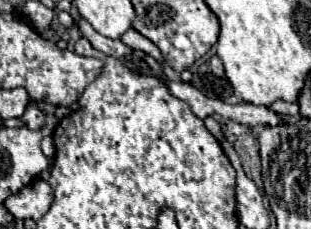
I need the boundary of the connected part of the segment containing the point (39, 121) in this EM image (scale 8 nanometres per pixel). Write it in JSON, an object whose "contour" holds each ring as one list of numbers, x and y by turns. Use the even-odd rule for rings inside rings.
{"contour":[[35,104,27,106,27,110,25,110,25,114,21,116,21,120,25,122,25,126,27,126,29,130,41,130,41,128,45,126,45,114,43,114]]}

